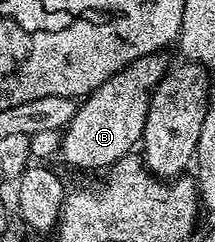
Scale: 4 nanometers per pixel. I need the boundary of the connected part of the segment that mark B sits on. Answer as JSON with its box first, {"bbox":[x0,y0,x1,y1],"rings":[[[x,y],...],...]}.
{"bbox":[59,53,166,172],"rings":[[[163,53],[142,56],[87,95],[77,105],[74,116],[62,131],[59,157],[65,158],[76,170],[104,172],[122,160],[122,156],[133,153],[144,137],[152,90],[166,73],[164,57]]]}

